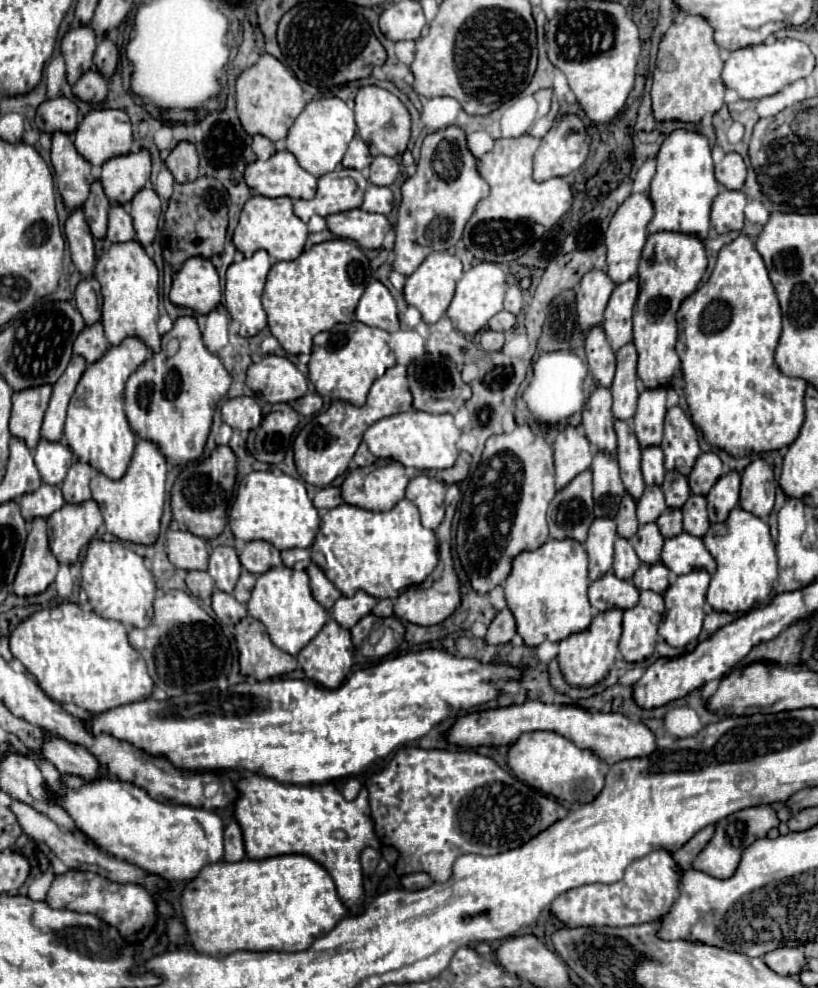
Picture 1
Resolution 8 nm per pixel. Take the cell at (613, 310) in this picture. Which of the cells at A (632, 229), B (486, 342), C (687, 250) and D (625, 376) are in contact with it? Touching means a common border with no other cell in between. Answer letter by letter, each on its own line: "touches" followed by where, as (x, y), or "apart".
A: touches (626, 280)
B: apart
C: touches (633, 310)
D: touches (624, 345)

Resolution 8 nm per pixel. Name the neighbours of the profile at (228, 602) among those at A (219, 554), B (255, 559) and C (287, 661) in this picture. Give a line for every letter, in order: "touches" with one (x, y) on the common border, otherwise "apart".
A: touches (223, 591)
B: apart
C: touches (239, 620)

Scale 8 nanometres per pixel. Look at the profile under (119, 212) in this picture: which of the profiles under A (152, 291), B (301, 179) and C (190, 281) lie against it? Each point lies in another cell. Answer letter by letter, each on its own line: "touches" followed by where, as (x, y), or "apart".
A: touches (123, 243)
B: apart
C: apart

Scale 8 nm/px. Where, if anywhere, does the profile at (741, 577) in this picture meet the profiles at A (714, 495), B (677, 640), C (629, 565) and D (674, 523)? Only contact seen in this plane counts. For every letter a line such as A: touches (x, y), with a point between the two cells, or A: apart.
A: touches (726, 517)
B: touches (707, 590)
C: apart
D: apart

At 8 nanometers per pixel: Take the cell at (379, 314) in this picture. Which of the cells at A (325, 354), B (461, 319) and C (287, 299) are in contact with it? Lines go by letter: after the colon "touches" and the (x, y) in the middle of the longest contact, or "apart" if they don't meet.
A: touches (374, 326)
B: apart
C: touches (363, 292)

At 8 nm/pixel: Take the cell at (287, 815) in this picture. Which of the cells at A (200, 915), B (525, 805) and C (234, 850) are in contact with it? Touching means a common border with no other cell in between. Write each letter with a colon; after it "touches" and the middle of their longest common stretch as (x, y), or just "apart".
A: touches (318, 864)
B: touches (371, 817)
C: touches (242, 835)

